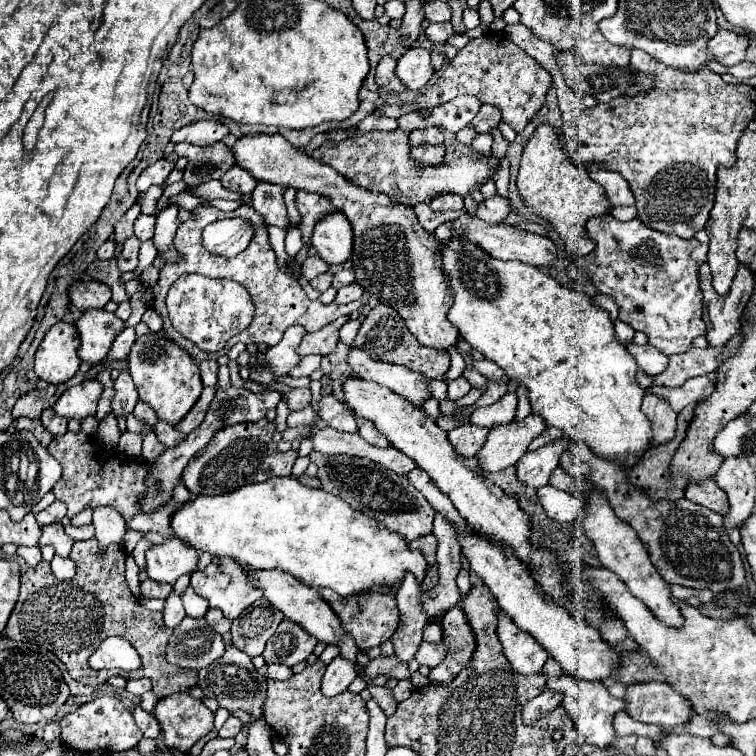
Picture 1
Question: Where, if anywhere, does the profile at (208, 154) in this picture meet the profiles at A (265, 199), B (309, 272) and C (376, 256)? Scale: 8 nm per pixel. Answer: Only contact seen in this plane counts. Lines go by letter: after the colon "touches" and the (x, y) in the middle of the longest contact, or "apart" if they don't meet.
A: apart
B: apart
C: touches (233, 156)

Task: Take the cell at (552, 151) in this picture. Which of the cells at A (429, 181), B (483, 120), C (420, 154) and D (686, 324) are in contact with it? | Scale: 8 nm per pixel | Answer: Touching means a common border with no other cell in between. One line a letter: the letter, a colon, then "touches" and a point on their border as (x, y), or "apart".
A: apart
B: apart
C: apart
D: touches (591, 218)

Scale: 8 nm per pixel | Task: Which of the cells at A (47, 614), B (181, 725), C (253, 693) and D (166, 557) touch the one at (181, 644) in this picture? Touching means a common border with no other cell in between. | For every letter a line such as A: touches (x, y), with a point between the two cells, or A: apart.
A: touches (172, 663)
B: apart
C: touches (213, 660)
D: apart

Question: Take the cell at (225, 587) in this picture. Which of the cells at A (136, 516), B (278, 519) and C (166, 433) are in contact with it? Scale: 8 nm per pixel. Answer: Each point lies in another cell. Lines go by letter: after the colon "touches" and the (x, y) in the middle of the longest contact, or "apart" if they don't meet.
A: apart
B: touches (230, 559)
C: apart

